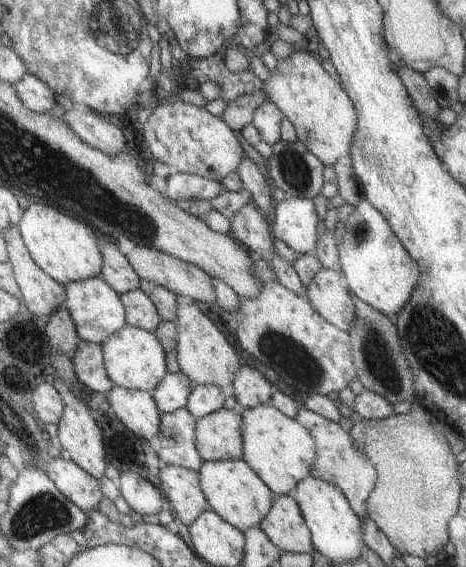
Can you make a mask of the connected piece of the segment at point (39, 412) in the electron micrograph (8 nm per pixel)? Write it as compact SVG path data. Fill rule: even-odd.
M42 382L33 389L32 407L33 415L42 425L56 424L61 418L64 402L52 382Z

